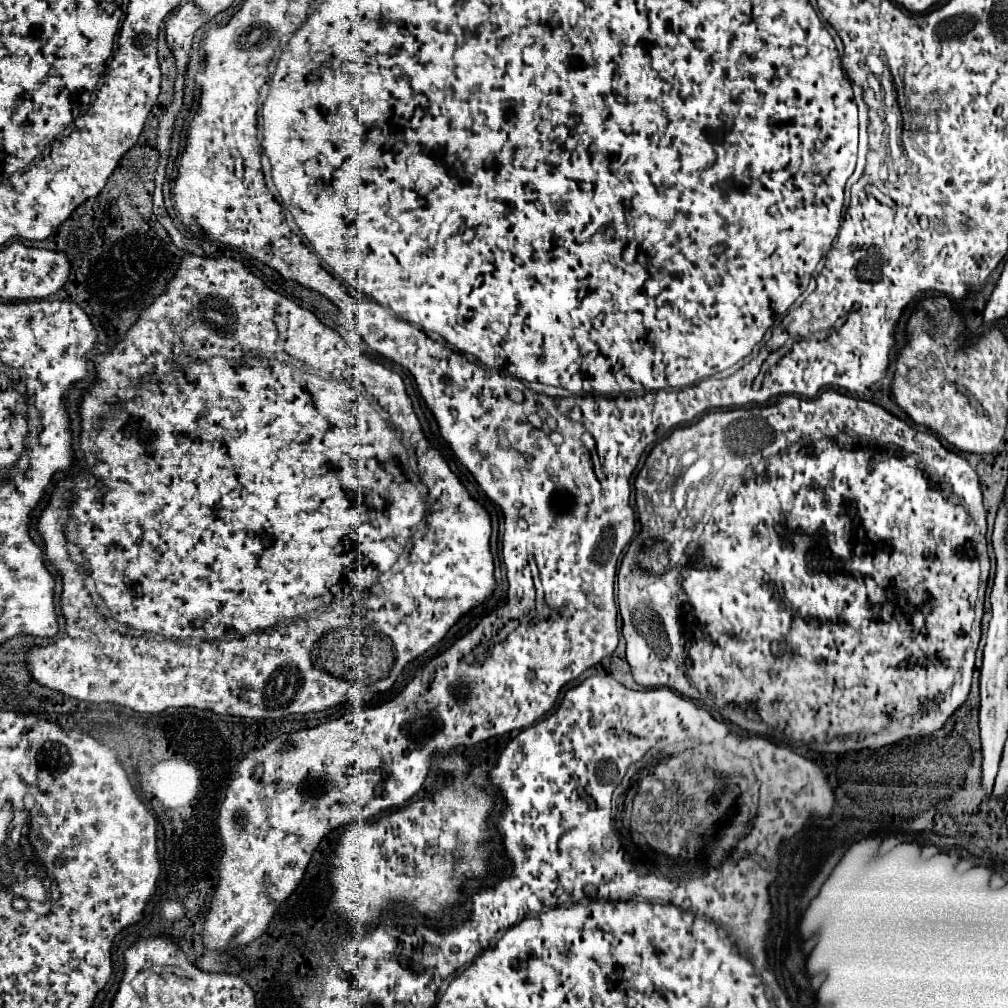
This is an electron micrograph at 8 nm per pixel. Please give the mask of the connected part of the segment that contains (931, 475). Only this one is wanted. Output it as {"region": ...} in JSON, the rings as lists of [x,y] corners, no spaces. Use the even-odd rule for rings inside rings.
{"region":[[[825,389],[813,399],[789,395],[775,405],[765,405],[765,409],[749,407],[707,413],[699,419],[699,425],[676,428],[671,439],[661,441],[649,453],[635,479],[635,497],[641,533],[629,543],[621,561],[617,597],[623,617],[623,637],[627,641],[627,661],[633,679],[641,687],[671,687],[699,701],[703,707],[717,711],[723,719],[739,725],[747,733],[767,735],[795,747],[801,741],[809,749],[821,753],[879,749],[903,737],[933,733],[941,729],[953,711],[967,699],[989,579],[987,539],[983,539],[987,523],[977,473],[963,457],[947,451],[935,435],[917,431],[875,403],[857,401],[833,389]],[[779,453],[781,475],[771,475],[771,461]],[[791,627],[807,627],[799,631],[805,637],[803,643],[787,643]]]}

